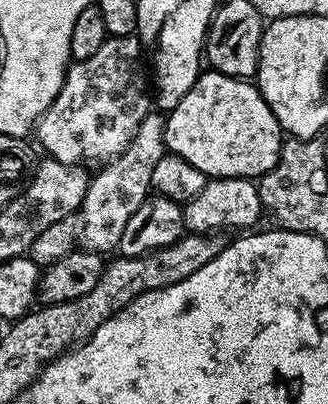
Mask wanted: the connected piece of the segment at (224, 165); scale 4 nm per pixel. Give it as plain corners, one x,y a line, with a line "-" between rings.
208,69
194,81
190,93
186,93
182,101
178,101
176,108
167,112
164,121
164,145
171,154
182,157
182,161
194,165
194,169
201,171
205,177
252,179
274,169
280,156
282,132
280,122
274,117
270,105
266,105
255,82
226,77
222,73

